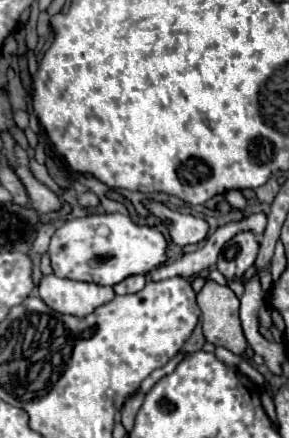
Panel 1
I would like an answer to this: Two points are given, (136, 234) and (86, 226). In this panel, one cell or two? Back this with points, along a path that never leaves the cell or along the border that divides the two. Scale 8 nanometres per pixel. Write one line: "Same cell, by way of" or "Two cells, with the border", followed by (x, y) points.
Same cell, by way of (132, 229), (102, 221)

